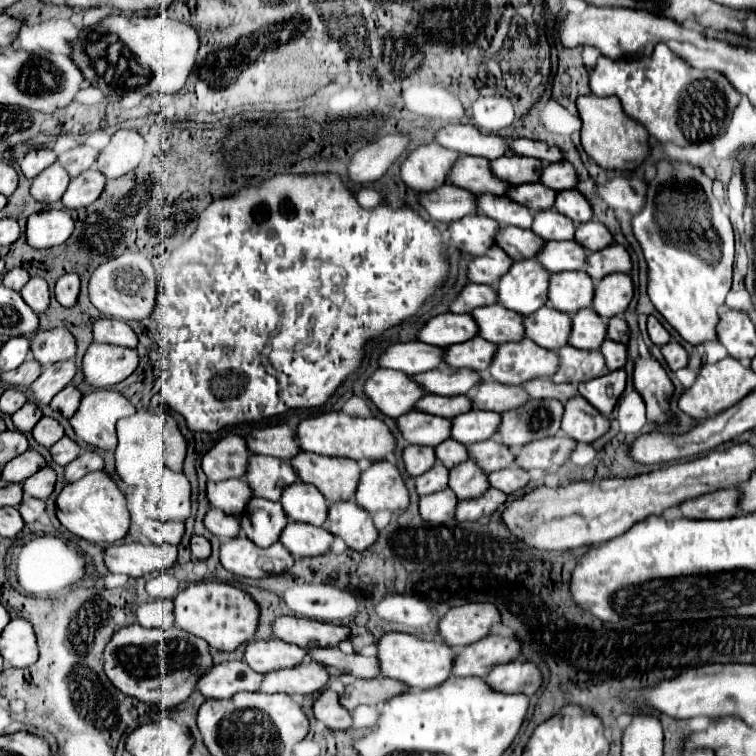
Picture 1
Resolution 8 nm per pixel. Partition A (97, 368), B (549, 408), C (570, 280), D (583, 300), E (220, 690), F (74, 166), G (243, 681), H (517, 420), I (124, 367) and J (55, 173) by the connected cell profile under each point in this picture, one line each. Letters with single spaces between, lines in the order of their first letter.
A I
B H
C D
E G
F
J

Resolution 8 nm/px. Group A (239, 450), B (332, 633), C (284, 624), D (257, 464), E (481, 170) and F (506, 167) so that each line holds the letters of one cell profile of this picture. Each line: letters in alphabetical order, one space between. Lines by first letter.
A
B C
D
E
F

